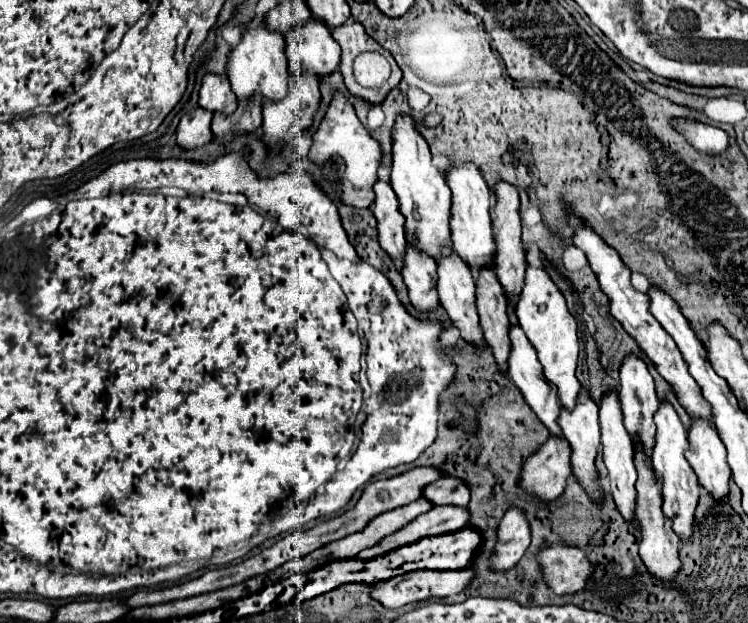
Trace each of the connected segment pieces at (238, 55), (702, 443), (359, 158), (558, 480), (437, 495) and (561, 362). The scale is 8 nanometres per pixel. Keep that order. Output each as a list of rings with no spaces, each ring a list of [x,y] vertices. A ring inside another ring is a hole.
[[[265,24],[251,28],[243,34],[241,42],[235,46],[235,50],[229,54],[227,62],[229,82],[231,90],[237,96],[237,102],[251,98],[253,94],[259,94],[265,102],[283,100],[287,96],[287,54],[285,54],[285,38],[277,32],[267,32]]]
[[[691,420],[689,452],[685,454],[699,486],[715,500],[723,502],[729,496],[731,468],[725,458],[725,446],[711,422]]]
[[[335,94],[325,118],[321,120],[317,134],[313,136],[309,160],[319,166],[331,164],[331,162],[341,162],[345,166],[345,172],[337,176],[339,190],[341,190],[339,200],[343,204],[353,208],[369,208],[373,204],[375,200],[373,184],[377,182],[377,168],[381,164],[381,158],[383,158],[381,144],[375,138],[371,138],[371,134],[359,122],[349,98],[343,94]]]
[[[549,438],[529,460],[525,460],[521,488],[541,502],[557,500],[569,478],[573,476],[569,464],[569,444],[565,438]]]
[[[449,476],[429,482],[421,492],[421,496],[433,506],[467,506],[469,494],[471,492],[467,492],[467,486],[459,478]]]
[[[527,268],[525,286],[517,304],[517,320],[523,332],[527,334],[529,342],[537,350],[537,358],[543,366],[543,376],[557,386],[559,402],[563,408],[573,410],[577,406],[577,396],[581,392],[581,384],[575,378],[577,368],[577,354],[579,354],[579,342],[577,342],[577,322],[569,314],[567,304],[555,282],[549,278],[549,274],[543,268]]]

